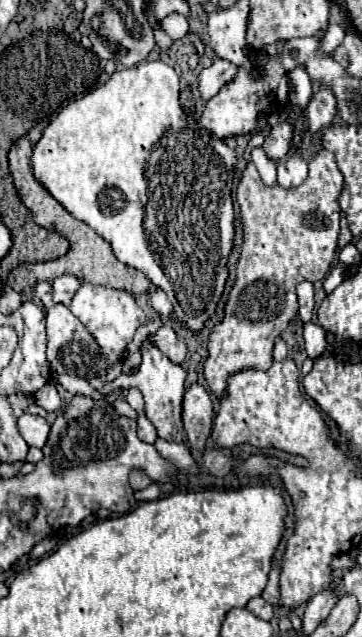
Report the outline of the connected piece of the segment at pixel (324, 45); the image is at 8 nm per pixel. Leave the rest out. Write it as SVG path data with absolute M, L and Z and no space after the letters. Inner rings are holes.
M331 23L331 25L329 25L329 31L325 33L325 37L323 37L321 45L319 45L319 53L321 53L321 55L331 55L331 53L341 45L343 37L345 37L345 31L343 31L339 25Z

